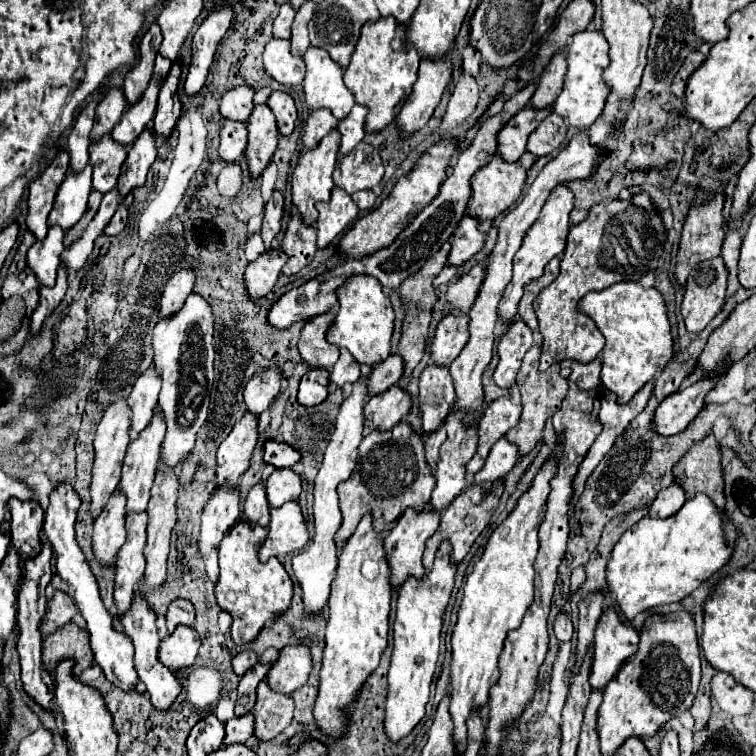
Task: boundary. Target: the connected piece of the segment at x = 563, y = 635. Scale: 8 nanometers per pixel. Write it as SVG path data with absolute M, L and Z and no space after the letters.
M559 612L557 618L555 618L555 624L553 624L553 630L555 630L555 636L557 636L561 642L569 642L569 640L573 638L571 618L569 618L565 612Z

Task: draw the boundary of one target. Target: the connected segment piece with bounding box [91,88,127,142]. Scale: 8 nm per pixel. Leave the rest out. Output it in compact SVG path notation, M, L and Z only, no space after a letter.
M119 88L109 90L109 94L97 106L95 128L91 130L91 142L99 142L105 134L111 134L115 124L121 120L125 108L127 108L127 100L123 92Z

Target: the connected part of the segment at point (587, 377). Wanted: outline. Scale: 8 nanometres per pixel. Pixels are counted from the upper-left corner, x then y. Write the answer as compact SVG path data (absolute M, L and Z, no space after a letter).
M595 358L589 364L585 364L585 362L573 362L569 380L575 382L583 390L593 390L593 388L597 388L601 384L599 374L601 374L601 360L599 358Z

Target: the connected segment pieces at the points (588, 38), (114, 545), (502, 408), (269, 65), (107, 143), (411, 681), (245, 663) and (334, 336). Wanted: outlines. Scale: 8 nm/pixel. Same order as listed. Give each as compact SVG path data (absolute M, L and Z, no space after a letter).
M583 30L579 34L575 34L571 38L571 42L567 44L565 52L567 52L569 68L567 68L563 92L555 100L553 110L559 116L563 116L569 126L575 126L575 128L583 130L583 128L589 128L601 116L601 112L605 108L605 102L611 94L611 88L603 80L603 70L611 62L607 50L609 50L609 44L607 44L603 32L591 32L591 30Z
M115 490L107 506L101 510L99 518L95 520L93 552L95 552L95 560L101 564L113 564L119 548L127 540L125 504L127 504L125 494Z
M509 398L493 400L487 406L487 410L483 412L483 416L479 420L479 448L477 448L475 456L469 460L469 464L467 464L467 472L469 474L477 474L483 468L491 446L509 428L517 426L519 418L521 418L521 406L513 404Z
M273 38L263 52L265 72L285 86L297 86L305 76L305 62L301 56L291 54L291 40Z
M107 136L107 140L91 144L89 154L93 166L93 190L101 194L111 192L117 186L117 178L121 174L127 150L121 144L115 144L111 136Z
M443 540L435 562L429 574L421 580L413 576L405 580L403 588L399 588L397 598L397 618L393 624L393 654L389 668L389 694L385 706L385 732L389 740L397 742L407 736L417 722L425 716L425 706L429 702L429 686L435 674L439 644L441 644L441 626L443 614L449 604L453 582L455 582L457 566L451 562L451 542Z
M245 650L245 652L237 654L237 656L233 658L233 672L235 672L237 676L243 676L257 660L259 660L259 656L257 656L253 650Z
M365 274L347 278L347 282L337 290L337 298L339 298L339 312L337 312L331 328L327 330L327 340L343 350L341 350L339 360L331 368L329 380L337 386L343 386L347 382L353 384L361 376L361 364L377 366L379 362L383 362L389 356L389 348L391 348L389 342L391 342L391 334L393 334L395 312L393 312L389 298L383 294L379 280L365 276Z

